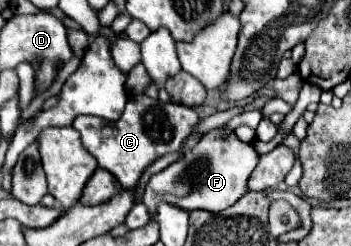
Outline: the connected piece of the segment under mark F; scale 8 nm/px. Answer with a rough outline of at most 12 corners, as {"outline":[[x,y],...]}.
{"outline":[[221,128],[153,174],[143,204],[225,210],[259,154]]}

